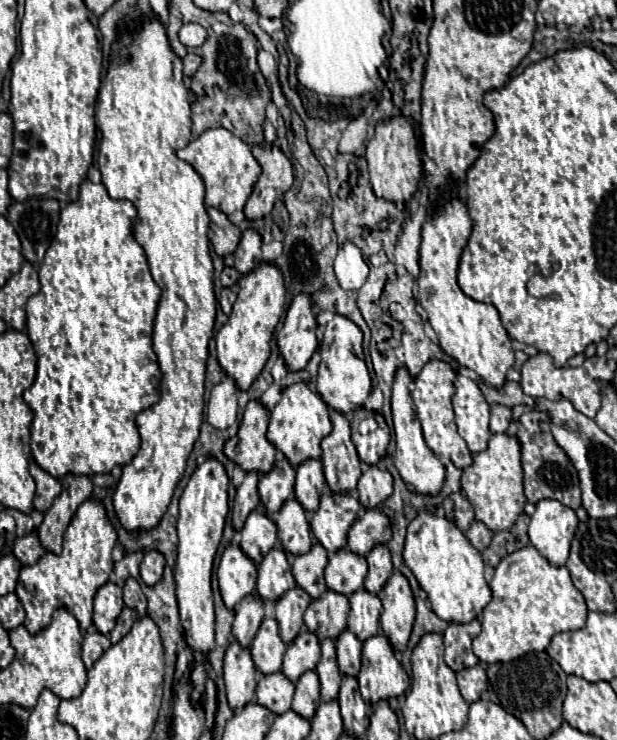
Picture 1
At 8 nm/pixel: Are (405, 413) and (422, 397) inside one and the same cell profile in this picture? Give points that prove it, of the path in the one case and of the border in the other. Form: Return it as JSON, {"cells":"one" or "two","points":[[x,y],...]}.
{"cells":"two","points":[[413,381],[411,397],[413,398],[413,403],[415,403],[417,417],[421,422],[425,443],[446,465]]}

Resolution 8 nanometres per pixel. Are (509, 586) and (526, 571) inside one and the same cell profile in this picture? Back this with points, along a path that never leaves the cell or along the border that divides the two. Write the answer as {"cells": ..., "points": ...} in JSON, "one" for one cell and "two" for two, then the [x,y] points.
{"cells":"one","points":[[519,579]]}

